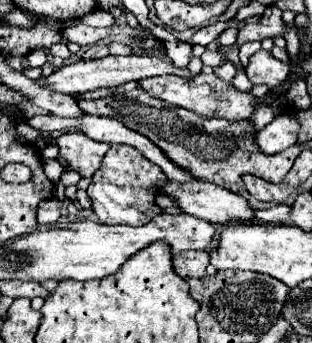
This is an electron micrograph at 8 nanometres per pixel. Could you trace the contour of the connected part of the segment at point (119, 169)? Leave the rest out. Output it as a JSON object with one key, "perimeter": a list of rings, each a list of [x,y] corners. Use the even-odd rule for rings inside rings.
{"perimeter":[[[113,144],[103,158],[103,164],[91,178],[87,194],[93,202],[93,210],[103,224],[127,224],[127,226],[143,226],[151,218],[155,218],[161,208],[155,204],[159,194],[159,184],[163,184],[167,176],[155,164],[151,164],[141,152],[125,144]]]}

